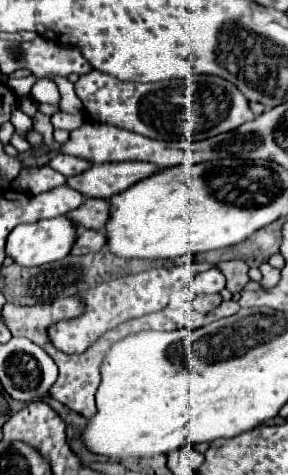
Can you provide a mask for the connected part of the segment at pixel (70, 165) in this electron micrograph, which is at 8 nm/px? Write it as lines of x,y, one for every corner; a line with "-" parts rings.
56,154
52,160
50,160
50,166
54,170
58,170
60,174
64,176
76,176
84,170
88,170
92,166
92,162
84,160
84,158
78,158
78,156
70,156
70,154

